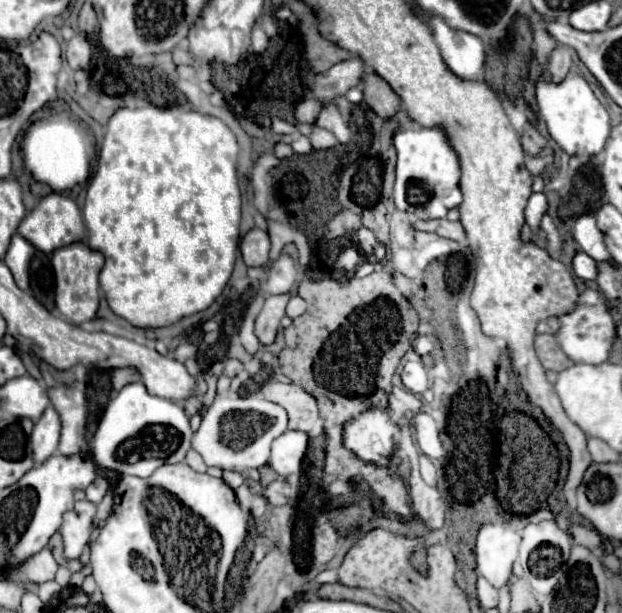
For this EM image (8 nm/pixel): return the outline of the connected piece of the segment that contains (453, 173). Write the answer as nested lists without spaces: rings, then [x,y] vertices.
[[[412,127],[408,131],[398,131],[394,135],[394,147],[398,151],[394,183],[394,203],[398,209],[408,211],[418,219],[442,219],[450,209],[460,205],[460,163],[444,129]]]

